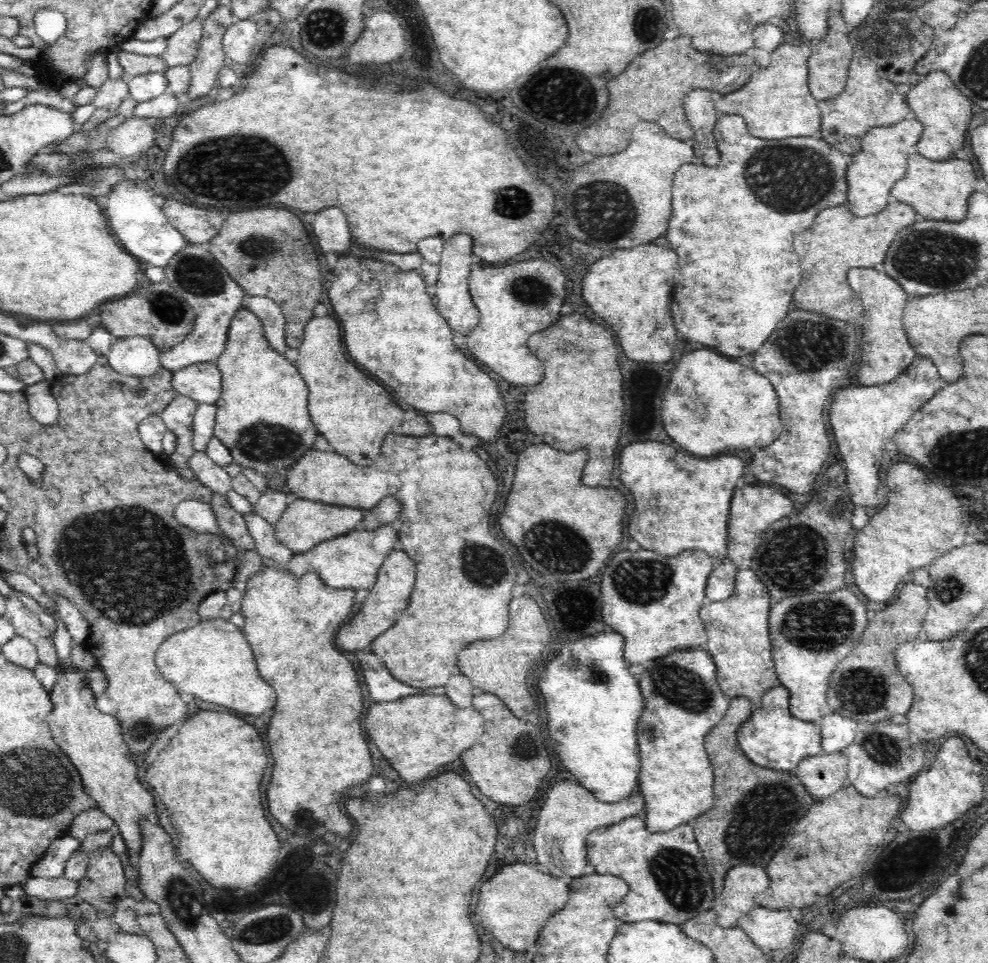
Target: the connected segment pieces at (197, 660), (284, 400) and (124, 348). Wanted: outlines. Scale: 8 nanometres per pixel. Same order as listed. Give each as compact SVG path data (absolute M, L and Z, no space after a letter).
M221 618L200 621L196 626L169 636L155 654L159 675L174 685L178 692L192 694L199 703L219 704L242 714L258 716L276 702L274 690L258 676L252 648L242 628Z
M246 307L240 308L231 318L229 326L225 349L214 360L219 368L222 384L219 401L214 404L216 418L213 436L220 439L230 451L234 464L258 472L267 479L274 478L280 472L286 473L304 454L308 454L318 435L308 416L308 388L295 365L272 350L263 324L254 312Z
M144 336L120 339L107 354L109 365L120 374L152 376L160 370L160 351Z

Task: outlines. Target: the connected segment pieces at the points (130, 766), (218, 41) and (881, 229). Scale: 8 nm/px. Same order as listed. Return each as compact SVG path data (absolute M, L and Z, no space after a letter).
M68 666L58 674L58 682L49 694L53 707L47 720L54 742L80 774L84 792L95 800L97 809L115 822L126 843L129 860L136 860L142 852L142 822L156 814L154 798L140 784L136 763L124 743L119 722L96 710L93 703L96 694L84 684L84 673Z
M219 4L204 20L202 38L191 69L190 100L204 96L217 85L218 72L224 68L223 36L238 19L232 14L232 5Z
M891 199L884 210L864 218L854 216L846 204L819 212L812 224L818 226L812 228L816 232L808 230L806 234L796 236L794 244L804 266L804 278L796 286L796 292L792 296L796 308L844 322L858 322L863 313L863 304L848 284L848 270L852 267L881 268L887 250L900 229L914 224L914 220L919 219L912 210L908 204Z

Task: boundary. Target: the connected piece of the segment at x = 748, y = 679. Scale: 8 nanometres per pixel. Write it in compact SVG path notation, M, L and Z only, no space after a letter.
M740 569L735 576L732 594L718 602L705 602L699 610L707 632L706 652L714 660L721 691L728 699L745 696L751 702L752 712L762 704L763 694L781 685L773 663L769 635L771 596L750 569Z

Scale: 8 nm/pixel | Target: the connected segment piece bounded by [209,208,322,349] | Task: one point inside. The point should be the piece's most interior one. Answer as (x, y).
(267, 252)

